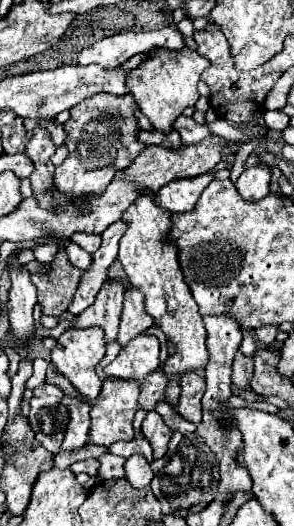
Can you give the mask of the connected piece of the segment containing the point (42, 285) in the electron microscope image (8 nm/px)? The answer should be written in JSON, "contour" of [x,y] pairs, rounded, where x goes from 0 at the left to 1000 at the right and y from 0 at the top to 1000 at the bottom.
{"contour":[[[214,473],[187,485],[167,523],[105,523],[112,542],[126,546],[133,576],[153,599],[214,599],[248,572],[248,561],[282,530],[289,515],[248,508]]]}

